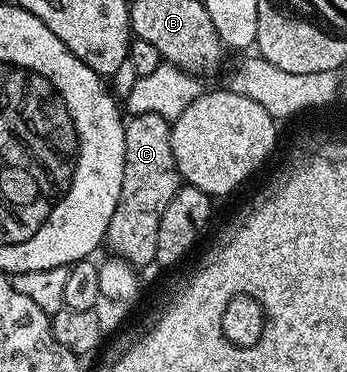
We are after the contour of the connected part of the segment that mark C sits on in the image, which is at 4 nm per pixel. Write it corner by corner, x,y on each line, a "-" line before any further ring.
135,114
125,123
124,184
104,242
107,247
110,245
109,253
113,257
122,258
135,268
142,268
145,262
154,262
160,216
164,216
168,200
172,200
180,185
176,160
172,156
170,127
168,119
155,114

